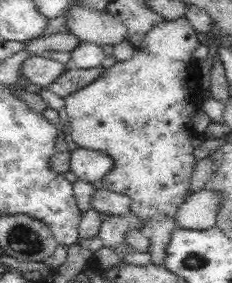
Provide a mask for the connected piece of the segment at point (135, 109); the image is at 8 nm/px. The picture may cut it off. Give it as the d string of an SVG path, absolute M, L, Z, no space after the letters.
M181 16L175 18L175 20L166 20L159 22L159 24L153 24L153 28L147 34L145 38L141 41L141 44L136 47L133 56L129 60L124 60L125 62L117 62L111 68L104 70L104 74L92 84L85 86L81 90L74 92L71 96L68 96L65 101L65 110L68 116L68 122L70 123L71 129L69 129L72 140L77 147L84 149L91 149L101 151L113 159L113 168L109 170L109 174L103 176L103 188L116 192L125 194L131 197L132 212L130 220L137 223L144 223L146 220L157 218L157 216L167 216L171 220L174 220L179 212L179 206L184 203L191 192L188 192L188 186L190 183L190 178L192 177L193 170L195 168L195 162L197 160L193 156L193 150L195 149L191 145L191 138L197 136L195 129L193 129L192 118L199 110L199 95L202 92L200 81L200 73L198 72L198 62L193 57L193 52L199 44L197 39L197 33L193 30L191 23L186 19L186 16Z

